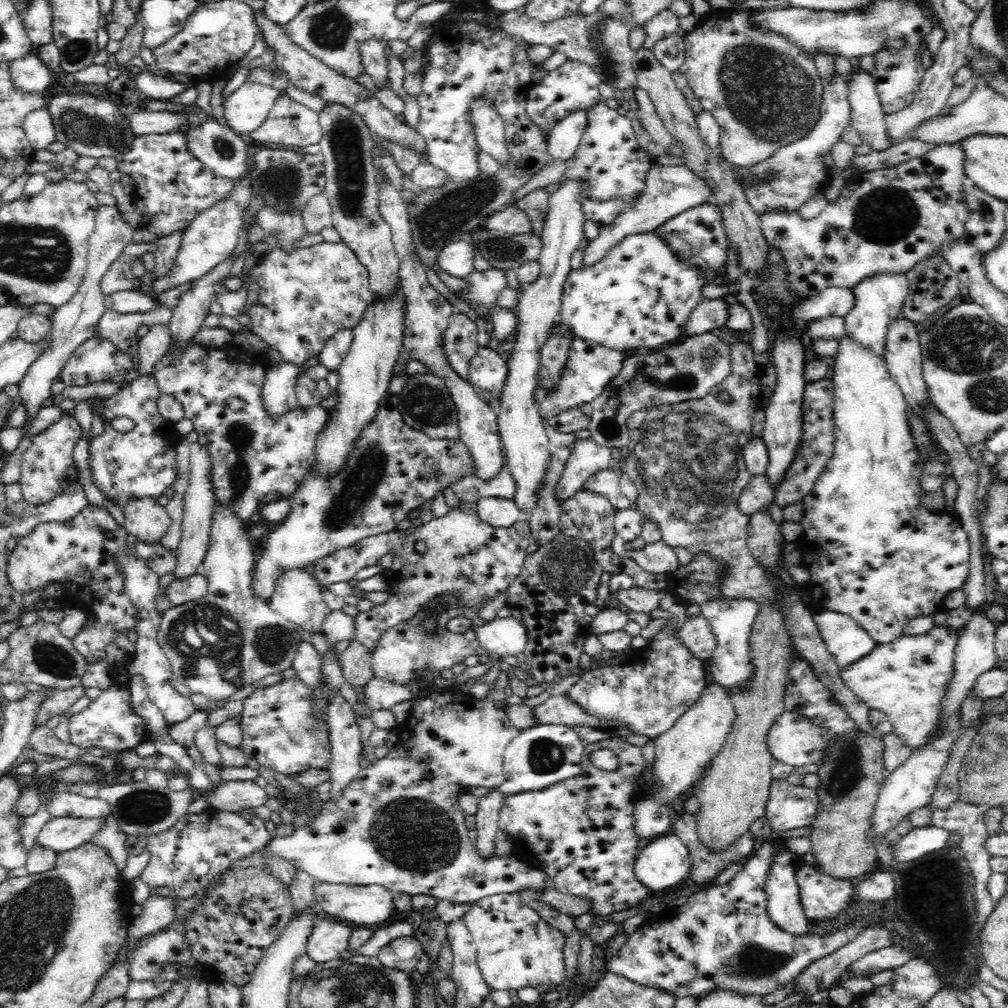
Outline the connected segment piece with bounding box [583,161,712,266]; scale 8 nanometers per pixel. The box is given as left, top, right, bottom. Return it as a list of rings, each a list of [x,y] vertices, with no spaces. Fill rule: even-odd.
[[[653,161],[645,180],[643,193],[635,200],[633,207],[619,214],[610,226],[601,227],[599,235],[588,242],[583,250],[583,266],[596,264],[606,253],[625,236],[642,234],[644,231],[654,231],[670,218],[678,216],[680,212],[692,208],[696,204],[709,202],[712,189],[704,183],[702,177],[686,167],[686,165],[663,166]]]

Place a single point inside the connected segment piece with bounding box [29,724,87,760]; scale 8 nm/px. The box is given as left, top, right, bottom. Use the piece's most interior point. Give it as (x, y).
(43, 740)

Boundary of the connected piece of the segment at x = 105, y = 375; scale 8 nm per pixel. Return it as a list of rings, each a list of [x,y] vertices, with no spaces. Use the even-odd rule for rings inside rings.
[[[93,337],[76,348],[61,368],[60,377],[65,386],[86,386],[112,378],[118,368],[130,368],[128,378],[132,377],[135,358],[122,352],[110,341]]]

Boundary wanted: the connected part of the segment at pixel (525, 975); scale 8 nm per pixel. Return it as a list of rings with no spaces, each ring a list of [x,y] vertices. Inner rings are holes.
[[[502,893],[478,899],[471,903],[463,919],[475,939],[478,968],[491,990],[508,991],[514,988],[518,991],[526,986],[549,986],[551,989],[567,978],[564,933],[548,924],[536,910],[526,906],[518,893]]]

